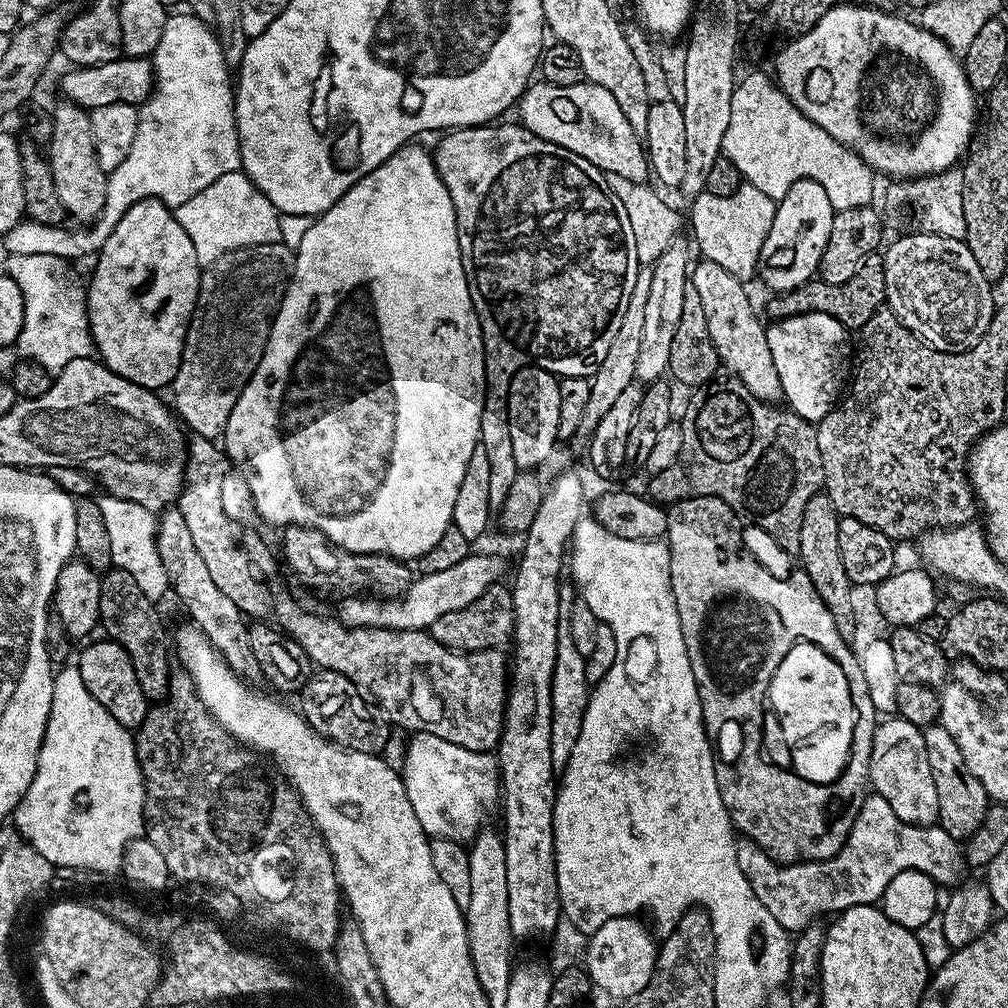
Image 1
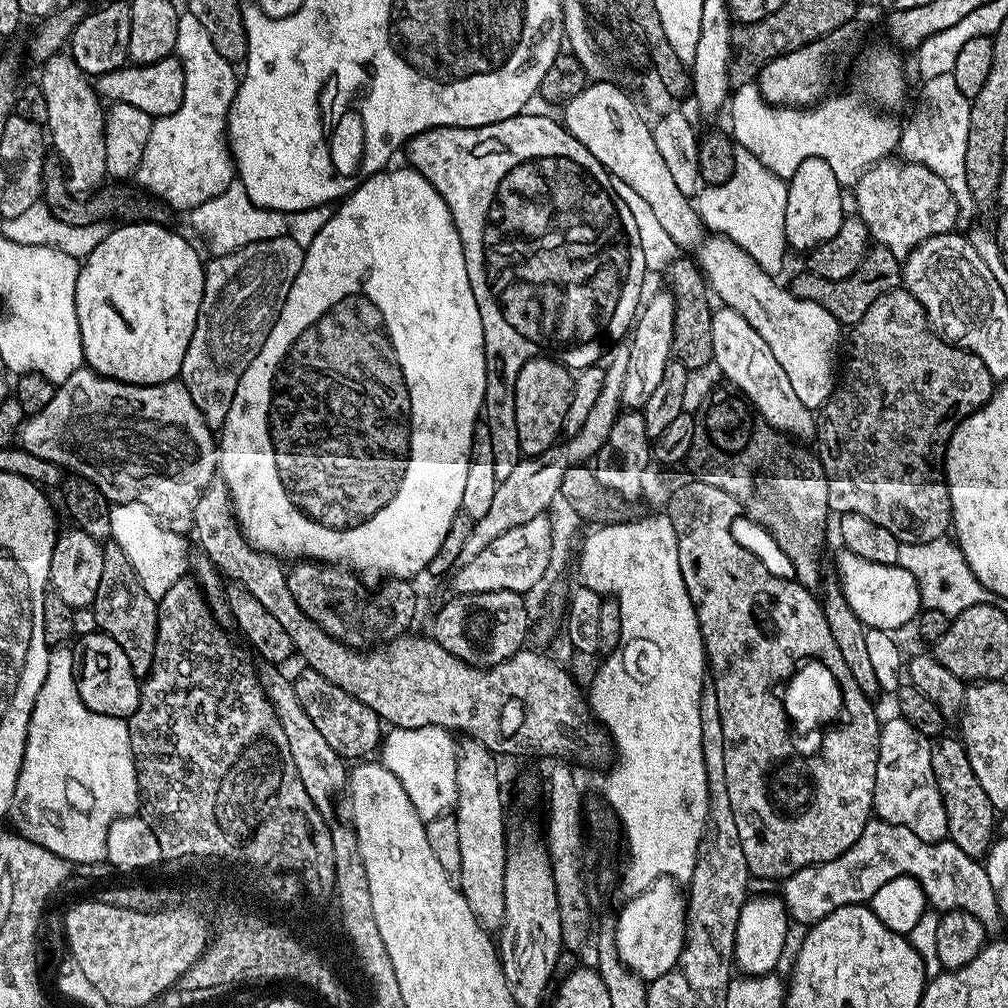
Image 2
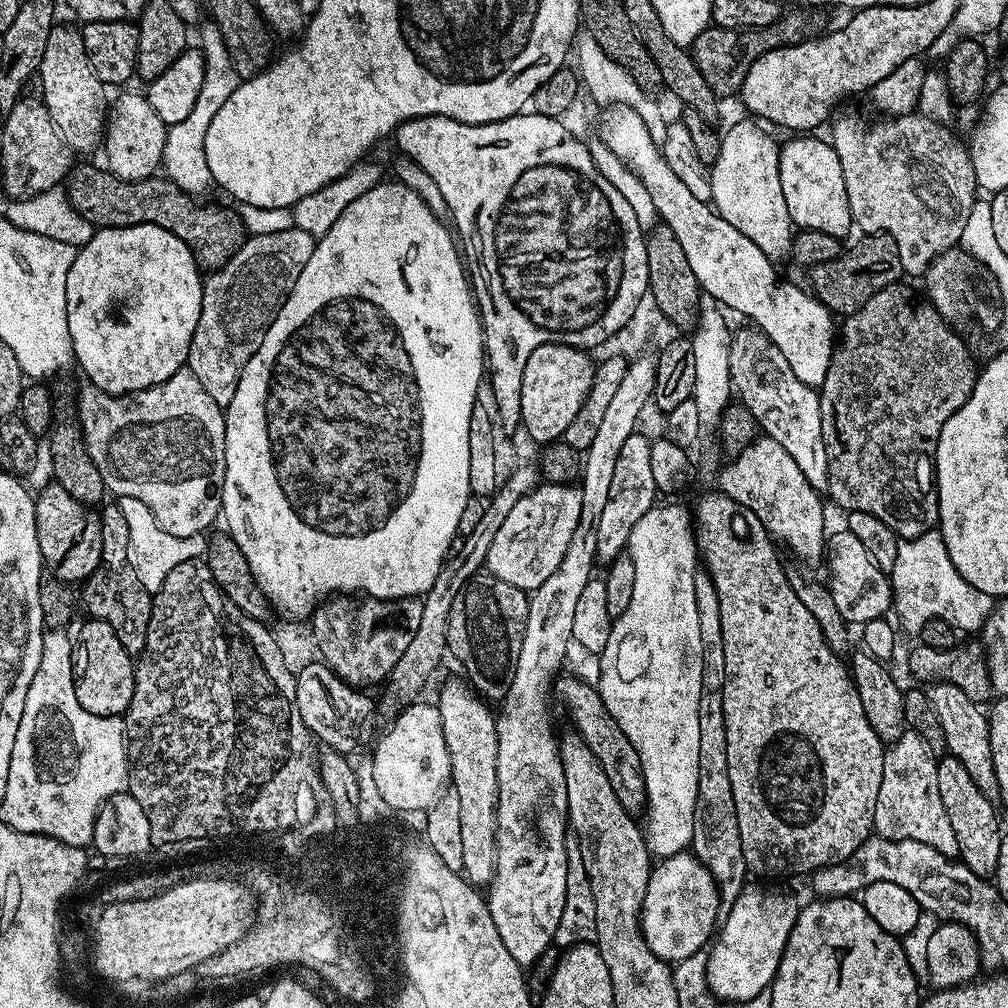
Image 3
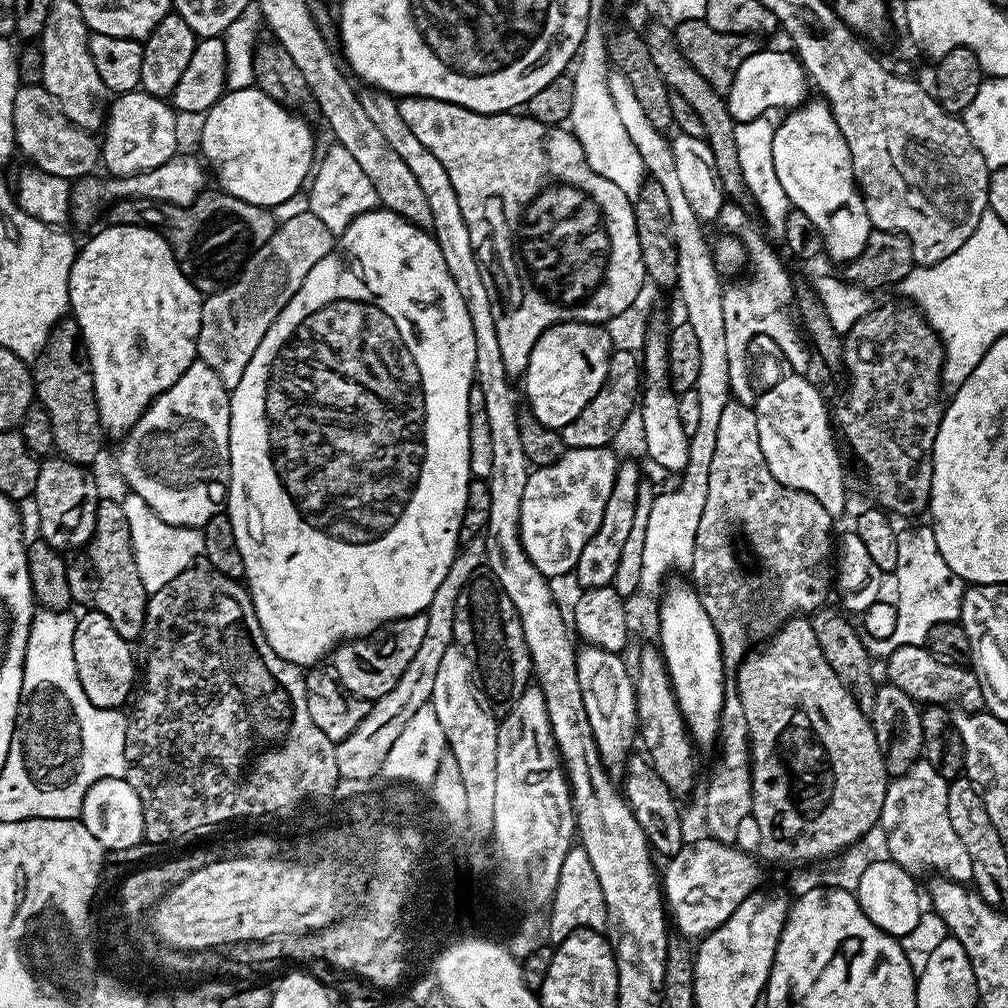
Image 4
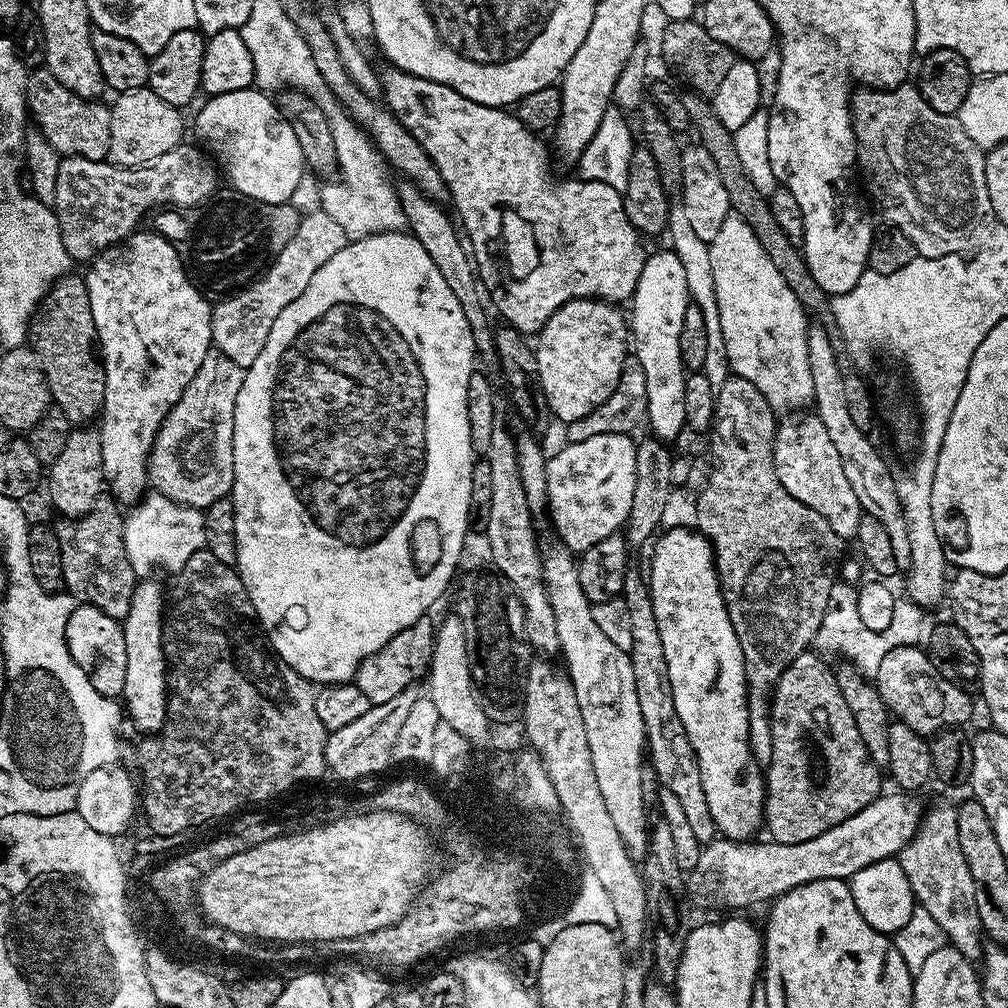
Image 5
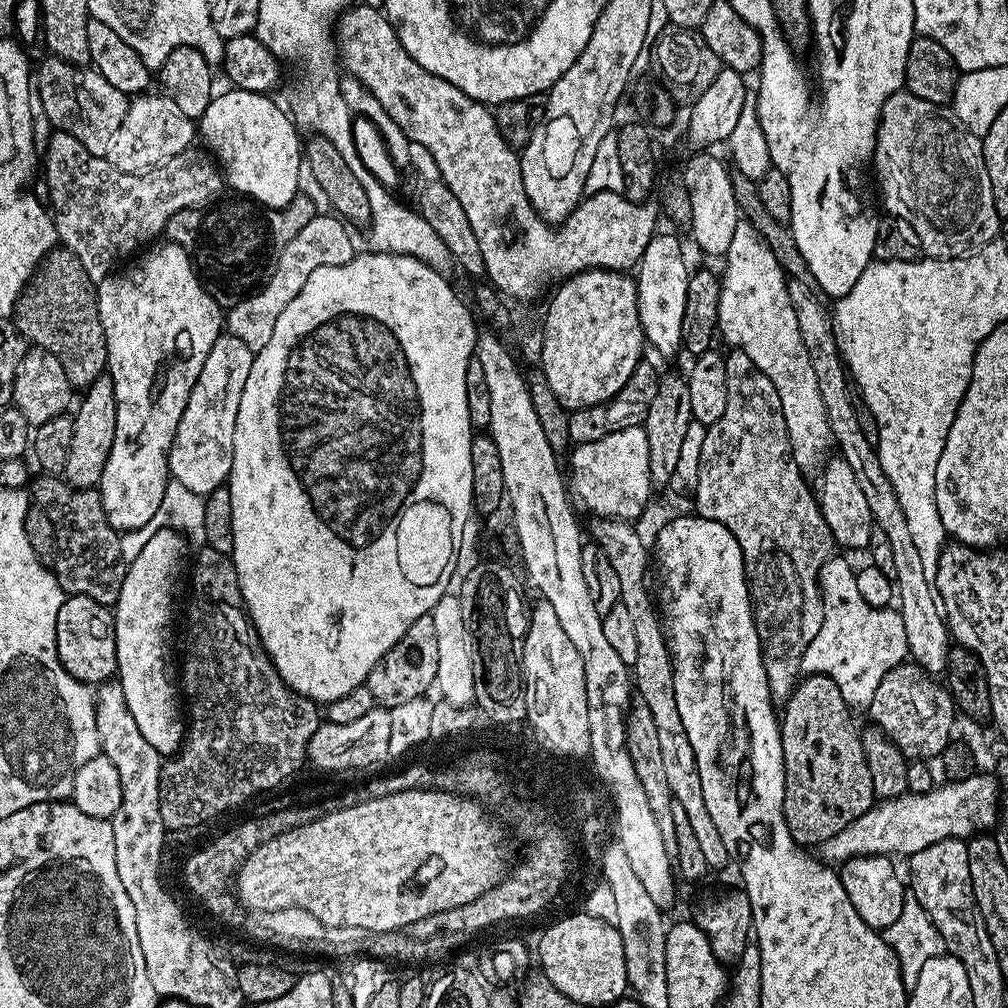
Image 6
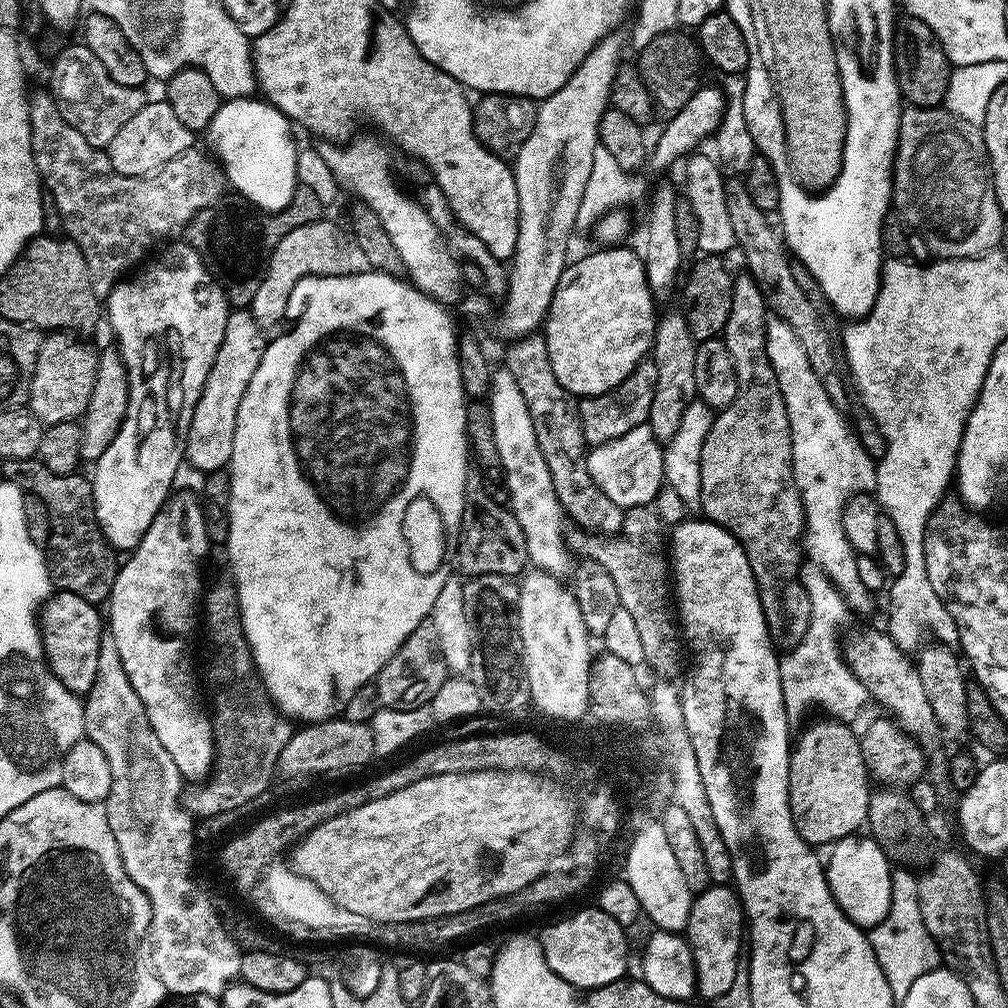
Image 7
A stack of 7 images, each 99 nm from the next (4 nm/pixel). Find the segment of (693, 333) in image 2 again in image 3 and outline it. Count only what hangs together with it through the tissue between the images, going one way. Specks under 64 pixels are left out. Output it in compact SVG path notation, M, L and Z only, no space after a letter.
M660 222L647 233L646 262L648 263L648 292L656 303L655 311L664 315L676 328L691 330L696 327L696 318L700 310L702 289L682 254L682 245L674 238L674 230Z

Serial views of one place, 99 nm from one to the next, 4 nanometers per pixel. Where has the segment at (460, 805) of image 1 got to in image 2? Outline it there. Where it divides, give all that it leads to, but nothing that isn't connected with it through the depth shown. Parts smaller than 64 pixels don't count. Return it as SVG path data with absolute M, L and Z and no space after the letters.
M418 726L417 728L392 728L378 749L379 763L383 764L406 790L406 798L414 802L414 810L425 822L447 816L456 807L456 753L458 740L446 728Z

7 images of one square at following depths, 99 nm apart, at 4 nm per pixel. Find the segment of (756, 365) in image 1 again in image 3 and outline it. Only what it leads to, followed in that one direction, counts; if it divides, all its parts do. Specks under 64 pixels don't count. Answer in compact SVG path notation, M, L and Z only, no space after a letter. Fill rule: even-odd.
M759 330L751 331L740 333L737 331L732 338L730 378L735 395L738 397L739 403L748 407L750 414L757 422L759 431L767 439L778 442L778 446L782 446L782 450L786 450L786 454L794 460L794 466L798 466L800 474L806 478L809 489L827 489L828 455L822 440L822 414L820 413L820 398L817 389L808 388L802 382L798 382L798 378L794 378L794 370L790 370L790 366L786 362L786 358L782 358L782 354L768 341L767 336ZM756 364L765 364L764 376L756 369Z

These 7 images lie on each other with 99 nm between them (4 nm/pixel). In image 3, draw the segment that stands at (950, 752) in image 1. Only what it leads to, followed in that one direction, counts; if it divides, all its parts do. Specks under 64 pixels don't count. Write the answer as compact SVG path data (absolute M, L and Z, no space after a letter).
M945 755L936 765L938 770L938 794L942 794L942 806L946 806L946 818L954 826L954 838L958 838L959 863L965 864L974 874L985 878L995 877L998 870L998 854L1002 850L1002 829L996 817L997 805L966 774L966 766Z

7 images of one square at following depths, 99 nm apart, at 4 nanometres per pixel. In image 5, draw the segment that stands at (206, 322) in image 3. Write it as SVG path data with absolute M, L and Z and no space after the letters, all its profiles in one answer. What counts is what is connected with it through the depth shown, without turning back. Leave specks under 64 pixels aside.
M313 210L301 215L300 225L294 233L294 238L286 242L283 250L272 257L266 271L255 281L254 287L245 286L231 294L212 310L212 343L230 362L238 362L238 366L247 369L262 354L262 346L266 346L266 338L270 338L270 326L274 326L274 318L306 290L310 278L350 243L350 237L330 214L322 210Z

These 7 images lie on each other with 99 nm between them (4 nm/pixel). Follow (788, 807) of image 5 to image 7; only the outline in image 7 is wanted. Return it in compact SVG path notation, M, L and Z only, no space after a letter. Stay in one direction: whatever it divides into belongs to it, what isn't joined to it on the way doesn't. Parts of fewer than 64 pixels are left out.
M825 719L810 725L797 740L795 737L788 771L788 801L792 821L802 839L813 846L831 846L842 838L859 833L868 818L870 777L862 758L860 736L852 733L853 729L849 725L840 723L837 719Z

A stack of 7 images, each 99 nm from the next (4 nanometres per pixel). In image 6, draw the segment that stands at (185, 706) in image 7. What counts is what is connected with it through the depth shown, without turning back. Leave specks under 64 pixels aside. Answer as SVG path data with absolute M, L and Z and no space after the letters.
M162 528L154 534L146 546L139 551L138 558L129 563L124 570L122 590L114 605L116 617L116 676L126 694L126 706L134 714L134 723L138 725L138 734L160 752L161 757L172 758L180 751L184 742L186 720L182 715L182 700L176 697L178 684L172 681L168 673L168 627L172 624L172 591L176 588L176 575L180 572L180 563L184 560L186 540L181 533L172 528Z

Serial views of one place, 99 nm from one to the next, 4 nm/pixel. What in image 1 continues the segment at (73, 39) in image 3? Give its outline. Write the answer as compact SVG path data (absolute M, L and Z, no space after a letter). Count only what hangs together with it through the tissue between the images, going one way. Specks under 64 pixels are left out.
M63 103L52 112L53 138L46 145L46 159L52 167L52 181L58 194L58 202L62 202L65 213L71 219L73 216L80 220L76 222L88 226L102 214L102 206L106 206L108 173L102 170L102 166L98 166L88 112L77 104Z

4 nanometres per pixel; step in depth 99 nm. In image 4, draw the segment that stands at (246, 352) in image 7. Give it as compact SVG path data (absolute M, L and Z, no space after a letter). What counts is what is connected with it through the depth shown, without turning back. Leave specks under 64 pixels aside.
M197 358L190 366L190 370L186 370L186 374L182 374L182 378L178 378L178 382L174 382L174 386L170 386L170 390L158 394L156 401L136 419L134 426L123 433L121 440L124 441L121 442L120 449L116 452L116 468L120 471L121 478L129 484L128 488L132 494L141 496L146 506L163 522L169 523L170 526L203 529L204 524L210 522L210 518L221 515L222 509L225 507L228 499L228 471L230 470L231 401L230 389L224 385L222 378L218 378L218 374L213 368L206 366L206 362Z

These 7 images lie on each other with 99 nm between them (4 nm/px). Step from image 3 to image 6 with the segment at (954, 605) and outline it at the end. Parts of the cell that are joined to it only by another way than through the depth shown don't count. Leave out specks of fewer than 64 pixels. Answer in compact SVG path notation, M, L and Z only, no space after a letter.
M839 554L833 555L822 566L820 597L823 606L822 627L803 654L800 672L830 678L838 686L851 711L867 711L882 678L907 659L905 623L899 609L892 606L872 608L863 601L854 568Z

